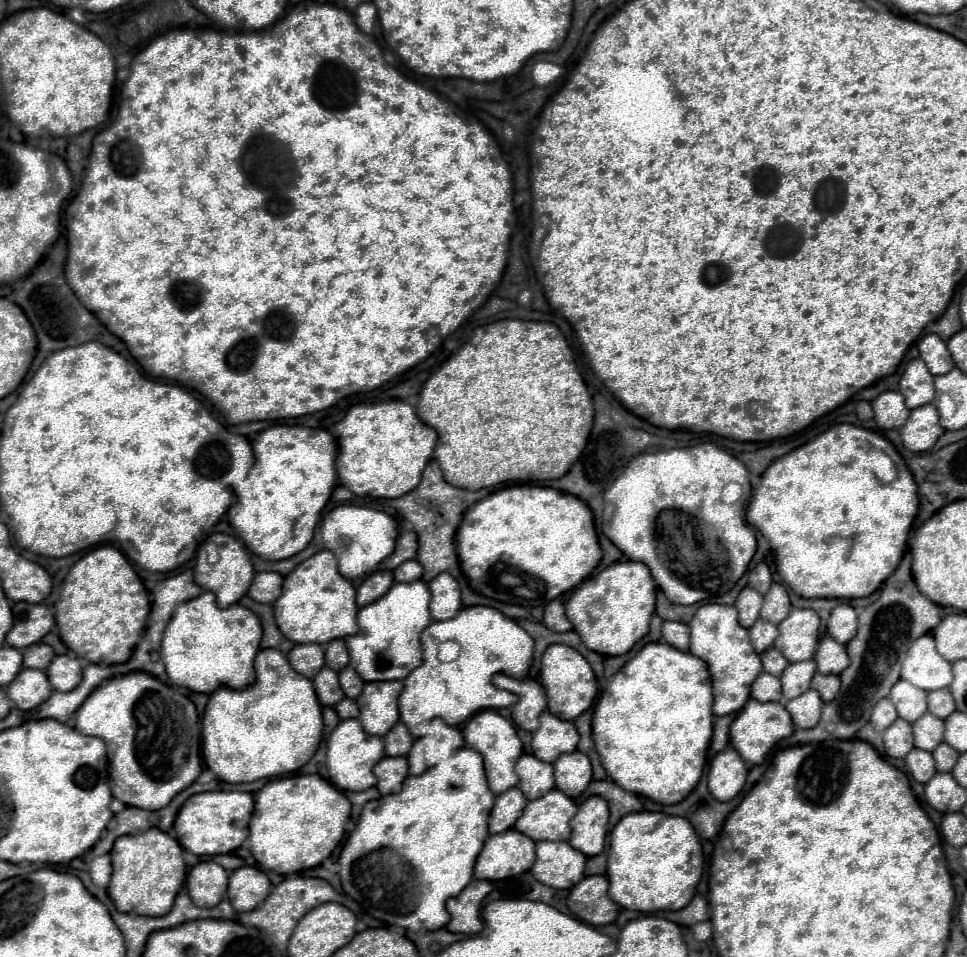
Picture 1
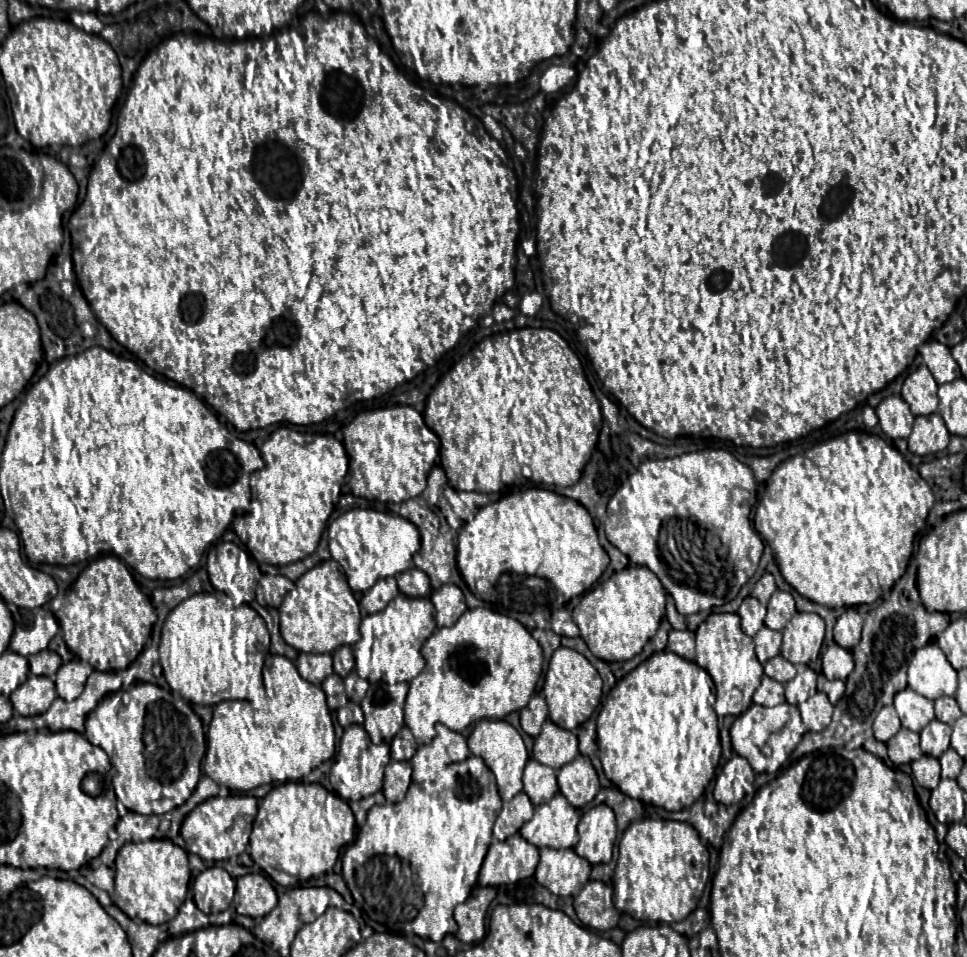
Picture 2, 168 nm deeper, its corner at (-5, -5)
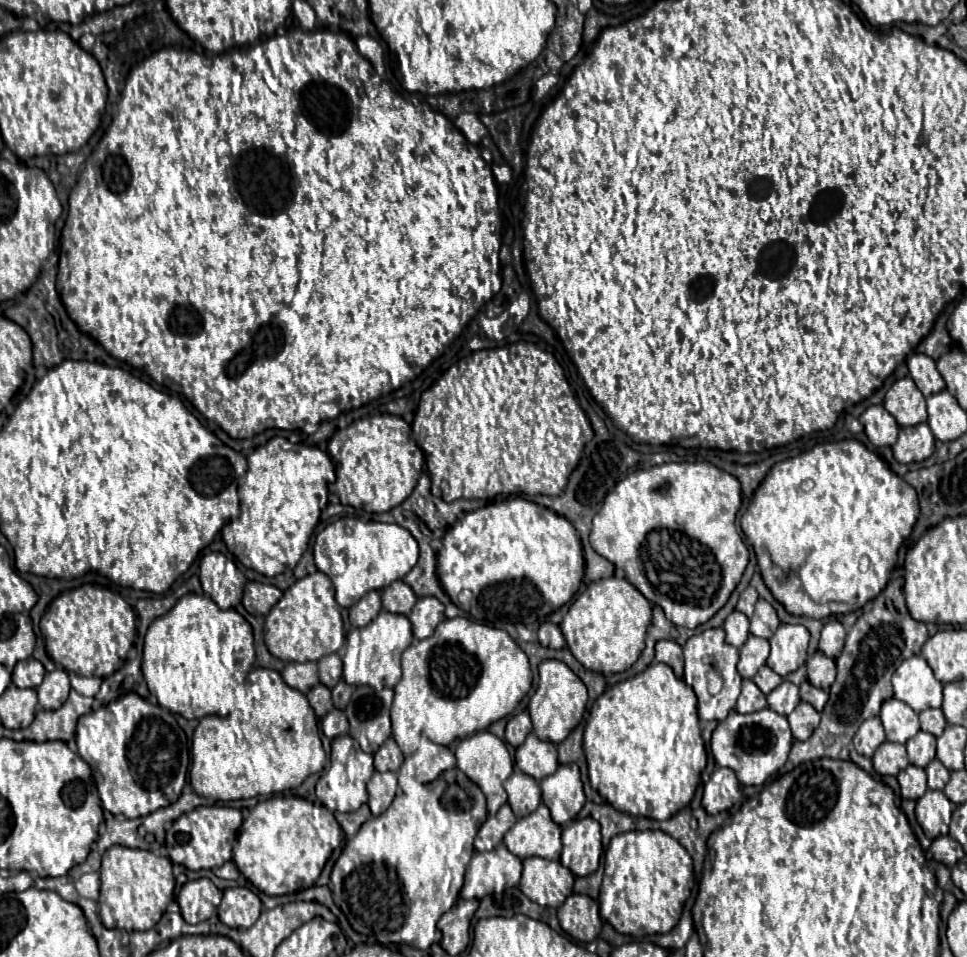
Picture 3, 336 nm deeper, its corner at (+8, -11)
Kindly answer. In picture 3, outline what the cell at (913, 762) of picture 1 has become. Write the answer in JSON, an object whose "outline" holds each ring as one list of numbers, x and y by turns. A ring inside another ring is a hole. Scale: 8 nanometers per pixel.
{"outline":[[907,766,897,776,901,786,901,796,909,800,919,800,927,792,927,774,919,766]]}

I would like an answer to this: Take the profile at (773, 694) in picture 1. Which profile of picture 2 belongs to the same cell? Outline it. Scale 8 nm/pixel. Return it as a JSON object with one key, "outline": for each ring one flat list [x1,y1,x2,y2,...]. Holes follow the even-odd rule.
{"outline":[[764,676,758,690,754,692,752,700,762,706,778,706,784,702,784,686,780,682]]}

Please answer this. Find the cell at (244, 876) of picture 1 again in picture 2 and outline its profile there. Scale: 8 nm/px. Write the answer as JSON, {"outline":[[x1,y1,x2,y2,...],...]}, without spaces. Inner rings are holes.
{"outline":[[246,874,236,880,236,896,232,900,234,910,242,916,262,918,276,906,276,890,262,874]]}

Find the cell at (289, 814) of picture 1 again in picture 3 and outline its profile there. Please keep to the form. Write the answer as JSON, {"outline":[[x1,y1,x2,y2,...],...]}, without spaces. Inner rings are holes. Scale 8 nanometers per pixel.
{"outline":[[281,796,259,802,249,818,243,820,233,842,233,862,239,872,259,890,269,896,283,896,311,888,329,860,331,852,340,846,343,830,333,812,297,796]]}

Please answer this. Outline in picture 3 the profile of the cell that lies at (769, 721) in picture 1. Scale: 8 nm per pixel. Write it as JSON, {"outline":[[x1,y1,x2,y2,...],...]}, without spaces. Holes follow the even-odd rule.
{"outline":[[763,708,753,714,739,714,731,710,731,714,713,730,711,752,715,756,717,766,727,766,735,770,743,786,761,786,787,762,791,744,793,736,785,716,779,716,769,708]]}

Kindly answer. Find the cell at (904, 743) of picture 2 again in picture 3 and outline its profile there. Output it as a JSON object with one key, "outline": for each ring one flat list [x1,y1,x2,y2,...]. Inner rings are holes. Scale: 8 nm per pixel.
{"outline":[[883,742,883,746,879,746,879,750,873,754,873,768,881,776,887,776,887,774,897,776,899,770,907,766,909,766,909,760,903,744]]}

